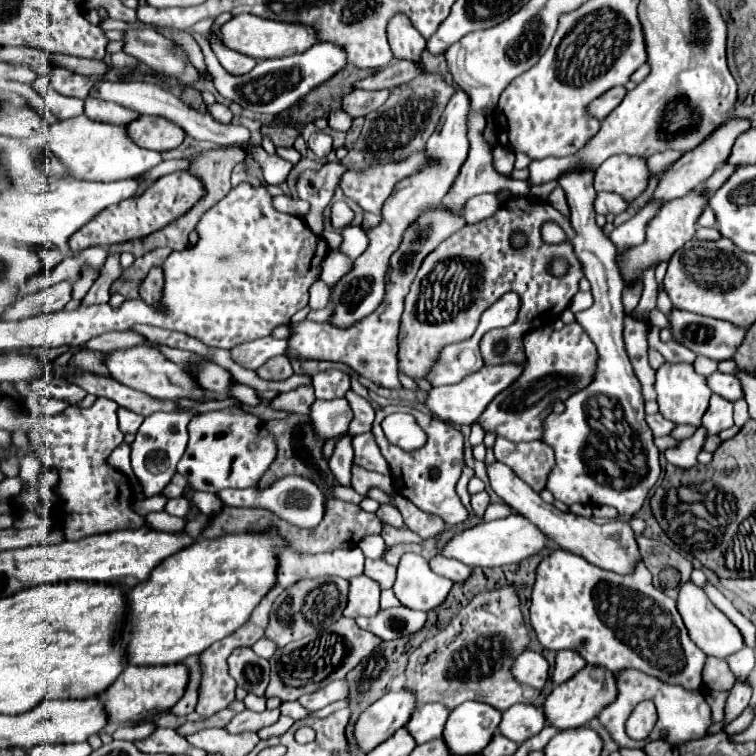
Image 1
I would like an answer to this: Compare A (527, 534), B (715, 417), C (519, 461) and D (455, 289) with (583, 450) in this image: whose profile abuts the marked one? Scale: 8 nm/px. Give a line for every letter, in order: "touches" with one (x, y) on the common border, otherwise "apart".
A: apart
B: apart
C: touches (554, 460)
D: touches (579, 261)

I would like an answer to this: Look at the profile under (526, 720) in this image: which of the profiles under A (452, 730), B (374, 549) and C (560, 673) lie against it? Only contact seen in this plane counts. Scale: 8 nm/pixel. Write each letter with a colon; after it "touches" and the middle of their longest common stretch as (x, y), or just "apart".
A: touches (499, 722)
B: apart
C: apart

